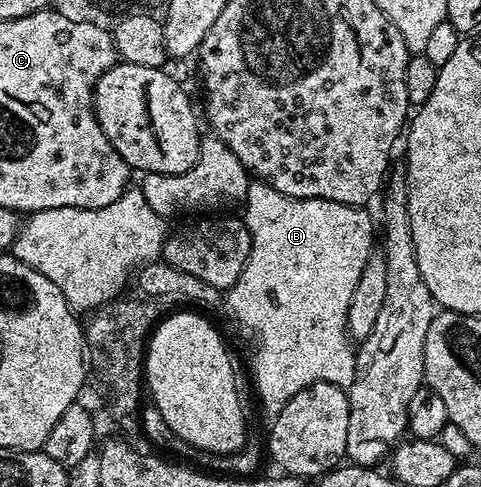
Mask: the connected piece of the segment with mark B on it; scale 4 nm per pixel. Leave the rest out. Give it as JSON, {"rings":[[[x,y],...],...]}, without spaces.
{"rings":[[[250,180],[249,190],[243,202],[243,220],[251,235],[251,251],[239,279],[227,290],[227,305],[229,301],[229,313],[246,329],[253,333],[258,341],[257,350],[253,353],[253,385],[257,388],[257,397],[261,400],[263,408],[269,415],[275,415],[283,411],[283,407],[303,387],[311,387],[311,383],[326,381],[342,387],[348,387],[355,379],[355,367],[357,355],[351,344],[349,330],[345,328],[347,323],[347,307],[351,307],[351,295],[355,292],[355,283],[359,283],[359,275],[363,275],[363,267],[367,267],[367,259],[375,253],[375,221],[369,218],[369,209],[359,205],[344,205],[343,203],[331,203],[327,199],[295,199],[275,191],[265,181]]]}

